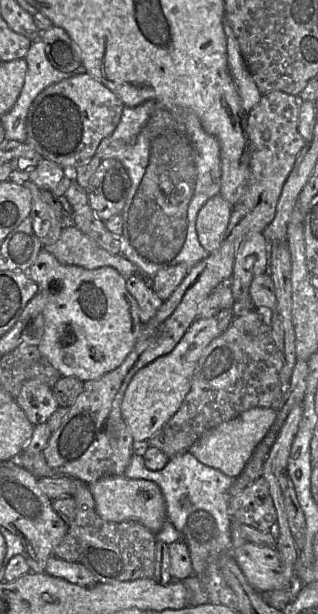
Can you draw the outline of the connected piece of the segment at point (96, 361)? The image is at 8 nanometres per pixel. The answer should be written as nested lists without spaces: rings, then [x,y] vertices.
[[[44,248],[29,268],[29,276],[38,284],[39,290],[49,291],[44,307],[44,333],[37,347],[62,376],[86,382],[98,379],[122,364],[134,348],[142,327],[138,303],[127,290],[124,276],[110,266],[90,270],[64,265]]]

